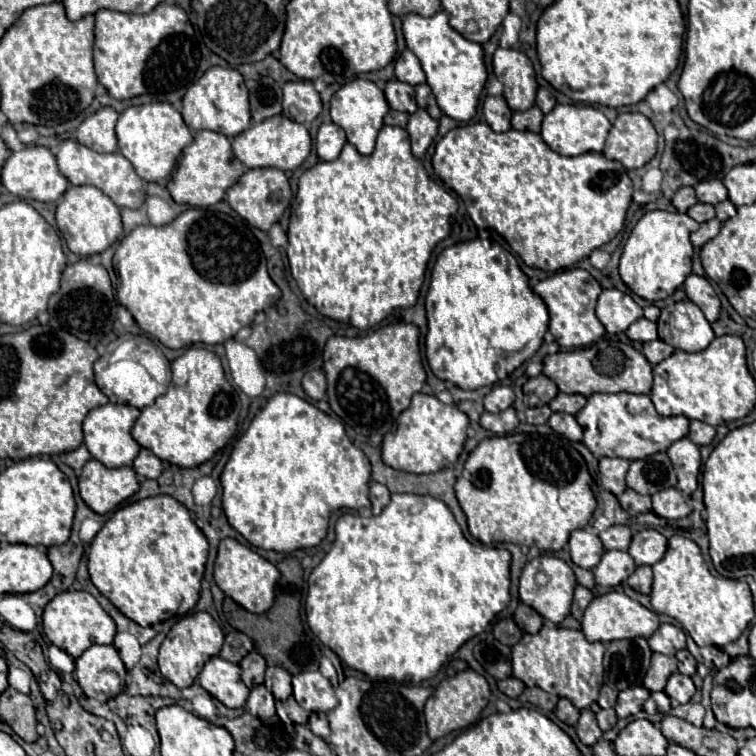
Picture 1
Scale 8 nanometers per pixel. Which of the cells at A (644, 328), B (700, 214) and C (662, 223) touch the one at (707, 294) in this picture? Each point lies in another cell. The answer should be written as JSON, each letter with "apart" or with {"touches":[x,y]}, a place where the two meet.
{"A":"apart","B":"apart","C":{"touches":[685,279]}}

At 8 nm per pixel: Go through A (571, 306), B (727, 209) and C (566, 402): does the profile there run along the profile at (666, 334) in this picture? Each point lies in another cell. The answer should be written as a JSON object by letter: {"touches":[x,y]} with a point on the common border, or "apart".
{"A":"apart","B":"apart","C":"apart"}

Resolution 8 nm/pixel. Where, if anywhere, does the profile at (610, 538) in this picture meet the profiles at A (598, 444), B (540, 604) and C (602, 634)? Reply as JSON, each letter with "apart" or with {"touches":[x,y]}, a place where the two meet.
{"A":"apart","B":"apart","C":"apart"}

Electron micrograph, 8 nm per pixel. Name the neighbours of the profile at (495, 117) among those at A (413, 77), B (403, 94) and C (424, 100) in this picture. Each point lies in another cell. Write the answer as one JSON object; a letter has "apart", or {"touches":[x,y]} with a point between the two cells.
{"A":"apart","B":"apart","C":"apart"}

